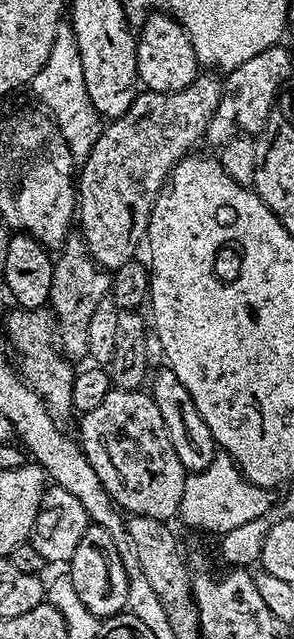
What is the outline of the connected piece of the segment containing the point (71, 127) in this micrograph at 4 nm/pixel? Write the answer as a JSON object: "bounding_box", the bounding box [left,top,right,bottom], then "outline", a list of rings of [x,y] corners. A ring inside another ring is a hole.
{"bounding_box":[29,25,101,159],"outline":[[[60,25],[53,44],[53,52],[45,68],[41,68],[41,72],[37,72],[37,76],[29,84],[29,90],[44,102],[42,105],[52,115],[57,116],[59,130],[65,136],[68,146],[71,147],[71,153],[76,159],[86,158],[87,153],[91,151],[91,145],[99,139],[101,116],[89,100],[89,92],[85,88],[85,72],[81,68],[79,45],[70,25]]]}

